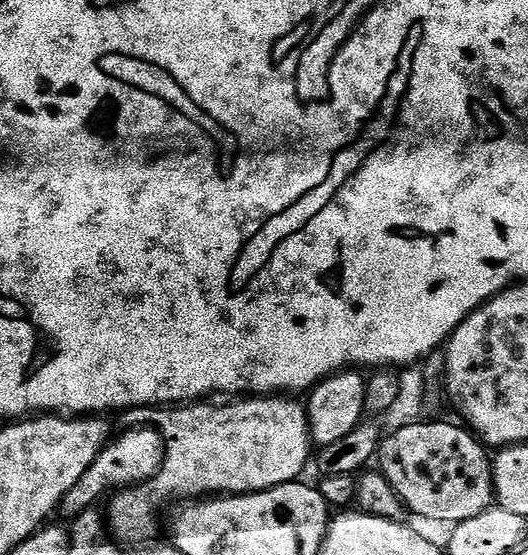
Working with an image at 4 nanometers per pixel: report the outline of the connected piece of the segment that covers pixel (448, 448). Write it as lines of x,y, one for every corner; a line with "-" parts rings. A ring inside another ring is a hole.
412,422
409,426
398,427
389,438
387,435
381,441
378,451
380,473
386,476
394,492
398,492
405,507
411,513
413,510
420,518
455,524
486,512
494,504
492,458
489,451
471,429
460,426
451,426
448,422

